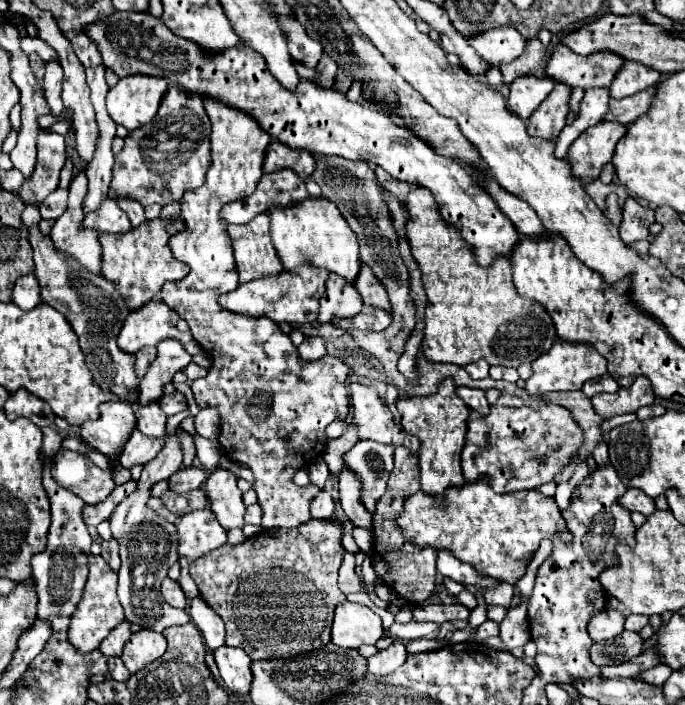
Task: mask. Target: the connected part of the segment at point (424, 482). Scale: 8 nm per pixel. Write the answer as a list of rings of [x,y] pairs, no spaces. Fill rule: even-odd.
[[[444,383],[440,391],[428,399],[398,399],[398,411],[402,413],[402,427],[420,439],[418,465],[420,465],[420,485],[426,495],[442,495],[446,489],[462,487],[464,477],[460,469],[460,451],[466,437],[468,407],[456,395],[452,383]]]

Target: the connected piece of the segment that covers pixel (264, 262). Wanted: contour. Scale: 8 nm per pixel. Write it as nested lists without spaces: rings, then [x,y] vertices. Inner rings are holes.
[[[258,215],[246,227],[242,227],[240,235],[230,235],[236,271],[240,275],[240,283],[248,283],[252,279],[270,277],[282,273],[280,259],[270,241],[270,217]]]

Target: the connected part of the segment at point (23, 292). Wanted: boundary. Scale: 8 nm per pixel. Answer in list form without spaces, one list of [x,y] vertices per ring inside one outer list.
[[[34,275],[18,277],[12,289],[12,303],[16,303],[22,311],[30,311],[40,303],[40,285]]]

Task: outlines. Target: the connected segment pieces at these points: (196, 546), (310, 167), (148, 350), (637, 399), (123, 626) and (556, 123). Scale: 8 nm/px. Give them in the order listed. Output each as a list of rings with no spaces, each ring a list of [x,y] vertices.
[[[152,497],[152,499],[150,499],[150,509],[156,511],[156,513],[158,513],[160,517],[164,517],[166,521],[170,521],[170,523],[176,525],[176,529],[178,529],[178,563],[180,563],[180,567],[182,567],[178,585],[182,587],[182,591],[184,591],[184,595],[186,595],[188,599],[198,597],[198,587],[196,587],[194,579],[188,575],[188,567],[190,567],[192,559],[198,559],[200,555],[204,555],[204,553],[208,553],[208,551],[214,551],[214,549],[218,549],[220,545],[224,545],[224,543],[228,541],[228,539],[226,539],[226,531],[220,527],[220,523],[216,523],[216,517],[214,517],[212,511],[208,511],[208,509],[192,511],[192,513],[188,513],[184,519],[178,519],[176,515],[172,515],[172,513],[164,507],[162,499],[158,499],[158,497]]]
[[[272,141],[264,161],[264,173],[292,169],[302,179],[308,179],[316,169],[316,159],[308,149],[292,149],[280,141]]]
[[[142,347],[140,351],[136,351],[136,363],[134,363],[134,369],[136,369],[136,375],[138,377],[144,377],[146,369],[150,367],[150,363],[156,359],[156,347]]]
[[[636,379],[630,387],[620,387],[616,393],[600,393],[592,397],[594,411],[604,417],[616,417],[624,413],[636,413],[640,407],[654,405],[656,397],[652,395],[652,387],[646,379]]]
[[[124,621],[124,623],[120,623],[120,627],[116,627],[114,631],[110,631],[110,635],[100,643],[100,653],[104,655],[104,657],[118,657],[120,653],[122,653],[122,647],[124,647],[124,643],[128,641],[128,637],[130,637],[132,633],[130,633],[130,623],[128,621]]]
[[[556,83],[552,95],[548,95],[548,99],[544,99],[544,103],[540,103],[540,107],[528,119],[528,135],[550,141],[560,135],[566,125],[570,91],[572,89],[568,89],[564,83]]]

